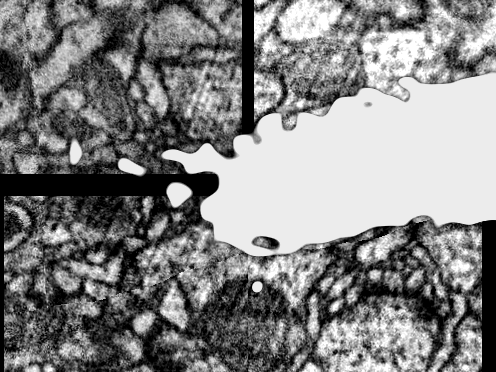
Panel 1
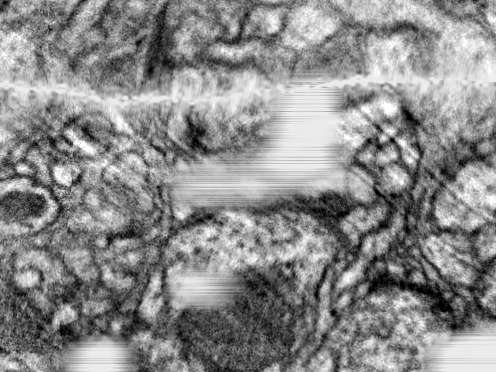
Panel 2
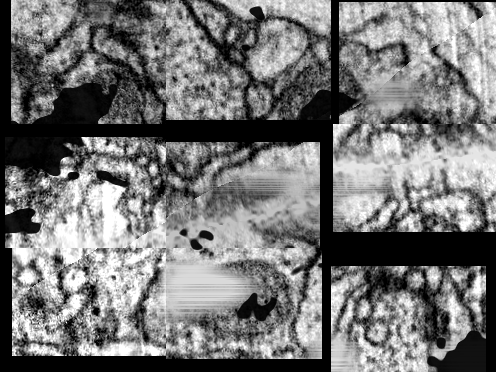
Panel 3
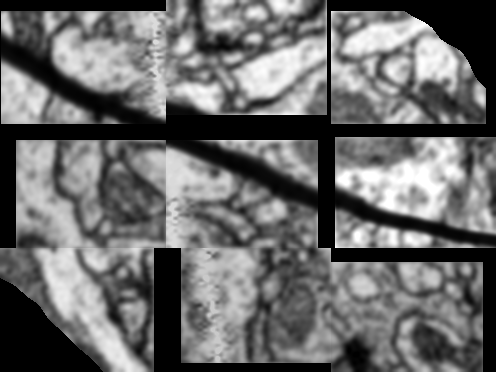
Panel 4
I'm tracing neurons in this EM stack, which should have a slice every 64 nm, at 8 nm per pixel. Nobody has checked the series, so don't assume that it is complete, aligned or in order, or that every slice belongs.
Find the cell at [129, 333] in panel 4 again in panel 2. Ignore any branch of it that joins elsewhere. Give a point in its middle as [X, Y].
[202, 0]

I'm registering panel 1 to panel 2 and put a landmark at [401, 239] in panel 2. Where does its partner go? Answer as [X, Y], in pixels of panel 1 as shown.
[405, 241]

